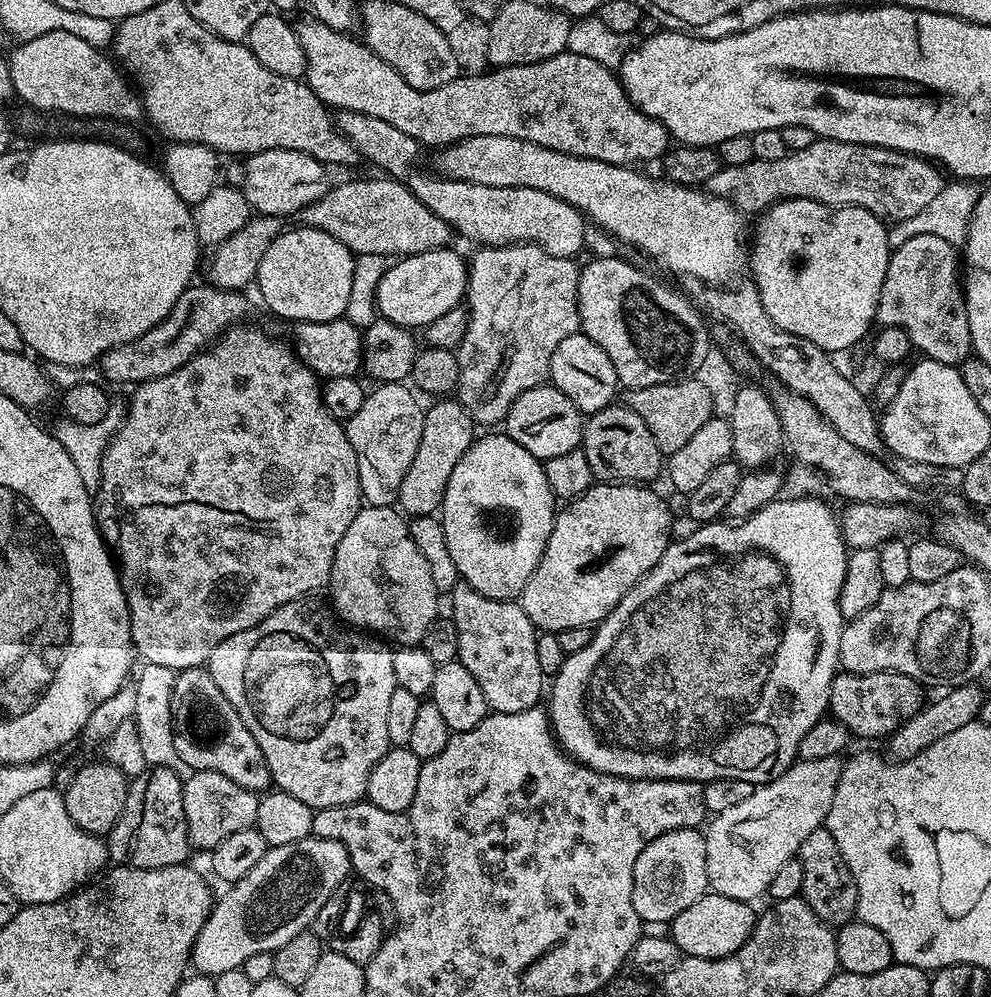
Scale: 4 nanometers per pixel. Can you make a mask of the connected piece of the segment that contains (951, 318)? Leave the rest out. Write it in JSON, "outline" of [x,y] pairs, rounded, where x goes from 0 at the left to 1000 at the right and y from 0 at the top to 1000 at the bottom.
{"outline":[[[933,233],[918,238],[897,256],[884,312],[885,326],[913,329],[925,354],[962,367],[982,356],[979,319],[967,263],[964,246],[951,239]]]}

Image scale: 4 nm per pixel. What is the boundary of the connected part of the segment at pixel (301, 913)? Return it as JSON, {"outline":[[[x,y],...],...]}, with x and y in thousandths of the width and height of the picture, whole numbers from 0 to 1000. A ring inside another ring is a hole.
{"outline":[[[313,838],[302,845],[271,851],[264,865],[260,865],[260,869],[256,869],[256,873],[248,877],[248,881],[240,881],[240,885],[236,885],[229,892],[230,896],[215,906],[214,915],[208,921],[194,950],[193,974],[216,981],[228,973],[245,971],[252,957],[276,956],[289,949],[289,945],[293,945],[297,937],[305,937],[314,932],[317,921],[321,913],[325,913],[329,901],[333,901],[339,890],[352,882],[354,875],[353,857],[349,849],[345,849],[345,845],[340,843]]]}

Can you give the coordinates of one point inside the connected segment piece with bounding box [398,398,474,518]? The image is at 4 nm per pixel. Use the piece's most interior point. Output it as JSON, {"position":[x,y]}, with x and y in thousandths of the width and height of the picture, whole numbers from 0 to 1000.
{"position":[451,434]}

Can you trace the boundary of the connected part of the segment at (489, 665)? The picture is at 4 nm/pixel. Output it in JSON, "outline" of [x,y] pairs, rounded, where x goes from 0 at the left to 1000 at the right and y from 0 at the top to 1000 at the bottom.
{"outline":[[[467,584],[460,587],[454,602],[454,620],[462,632],[462,664],[486,688],[493,711],[523,716],[542,709],[551,694],[551,679],[543,668],[543,631],[531,620],[531,612],[521,602],[490,600]]]}

